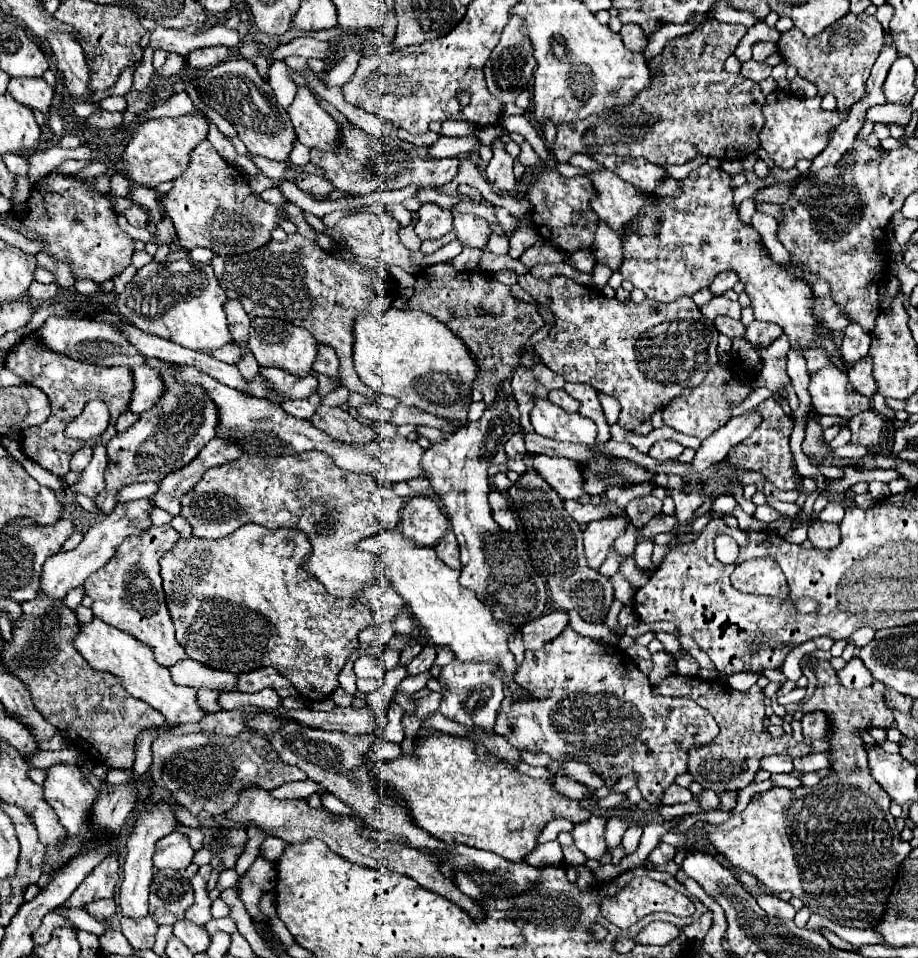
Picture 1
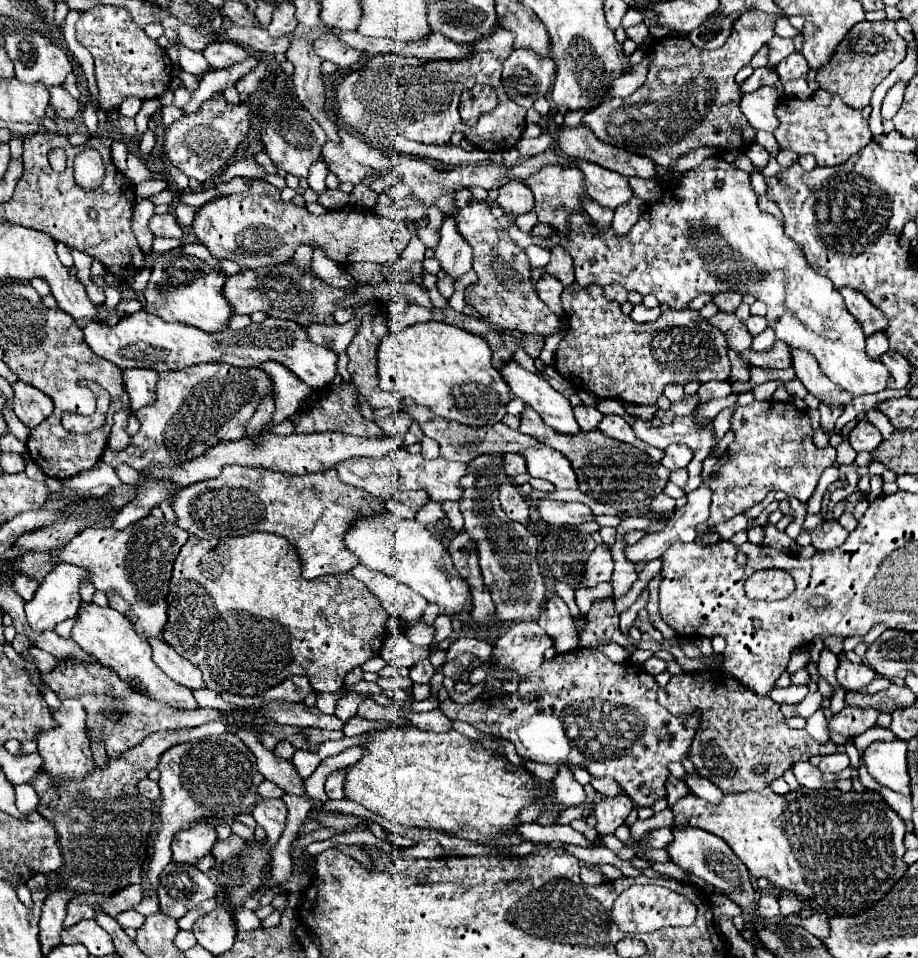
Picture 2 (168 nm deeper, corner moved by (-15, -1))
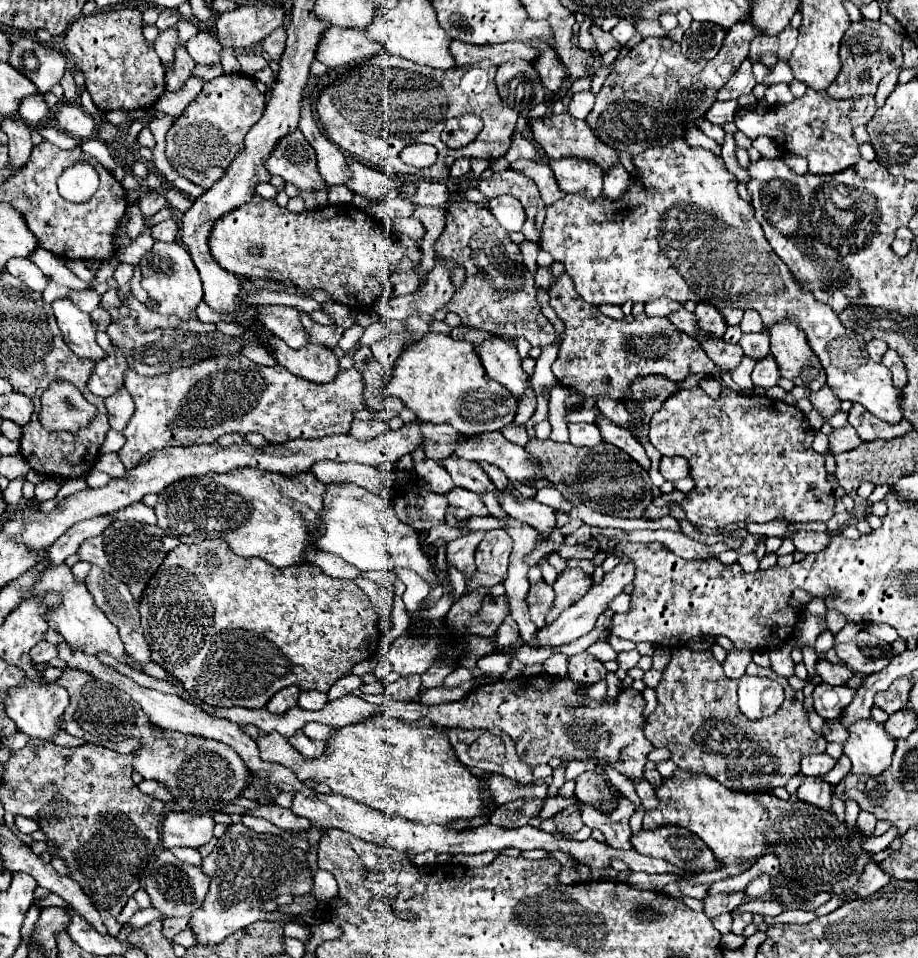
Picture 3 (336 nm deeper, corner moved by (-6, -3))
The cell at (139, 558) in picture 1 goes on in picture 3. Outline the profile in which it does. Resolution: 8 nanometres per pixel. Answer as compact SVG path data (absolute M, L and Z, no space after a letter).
M114 522L106 532L102 532L96 538L90 538L80 544L80 560L86 560L90 564L100 566L102 570L110 572L112 576L118 576L124 584L128 584L130 592L134 594L136 602L142 598L142 592L150 580L150 576L158 570L164 556L180 544L178 538L170 538L158 528L156 524L142 524L142 522Z

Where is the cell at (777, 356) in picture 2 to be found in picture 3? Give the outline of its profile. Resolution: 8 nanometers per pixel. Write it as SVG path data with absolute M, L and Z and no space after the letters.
M766 356L756 362L754 372L752 372L752 382L756 386L772 388L778 384L778 380L780 380L780 372L778 372L778 364L774 362L772 356Z

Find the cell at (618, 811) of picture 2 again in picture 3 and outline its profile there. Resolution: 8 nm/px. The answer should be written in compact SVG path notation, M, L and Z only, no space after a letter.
M584 772L574 782L576 782L576 796L582 802L606 802L612 798L610 786L598 772Z

